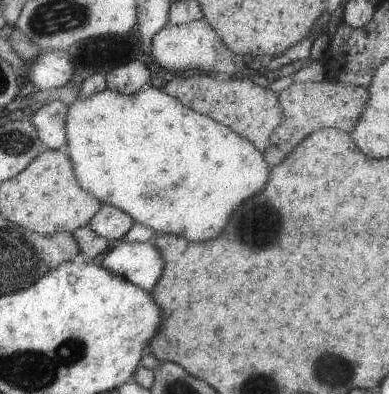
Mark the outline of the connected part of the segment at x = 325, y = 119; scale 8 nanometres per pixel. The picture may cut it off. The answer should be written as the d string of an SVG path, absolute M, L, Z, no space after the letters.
M324 80L321 82L297 82L278 94L284 108L285 120L276 128L270 140L270 148L266 150L266 160L270 164L280 164L304 138L325 127L338 130L354 130L356 122L361 118L366 104L369 102L369 90L349 83Z

